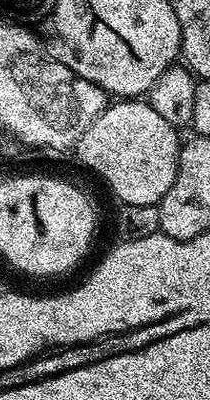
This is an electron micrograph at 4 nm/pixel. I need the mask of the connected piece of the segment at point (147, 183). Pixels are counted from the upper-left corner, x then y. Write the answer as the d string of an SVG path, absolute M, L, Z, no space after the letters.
M118 100L107 105L80 136L76 155L94 174L110 185L122 204L157 204L176 180L179 131L146 100Z

